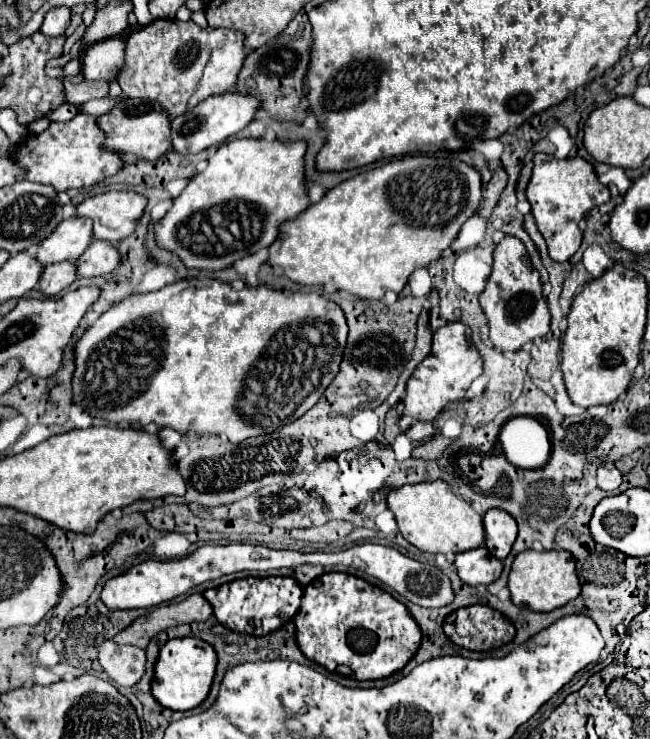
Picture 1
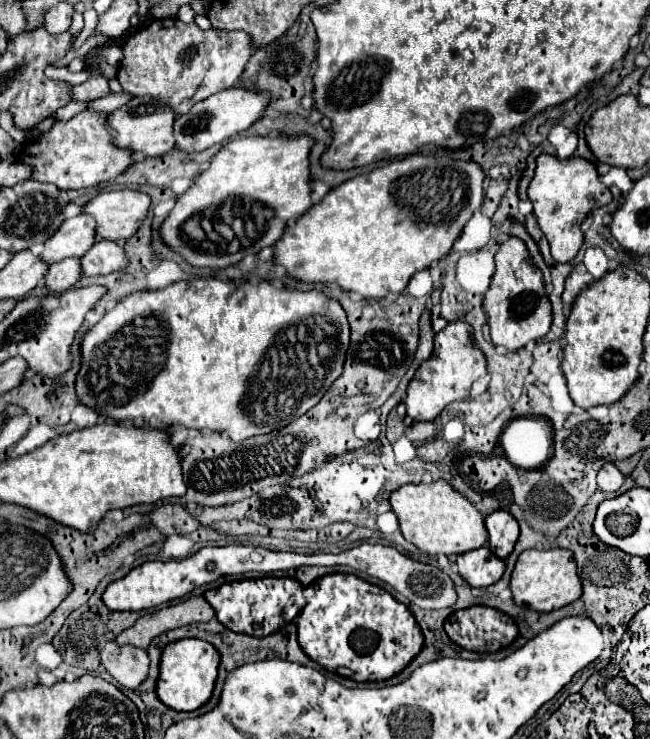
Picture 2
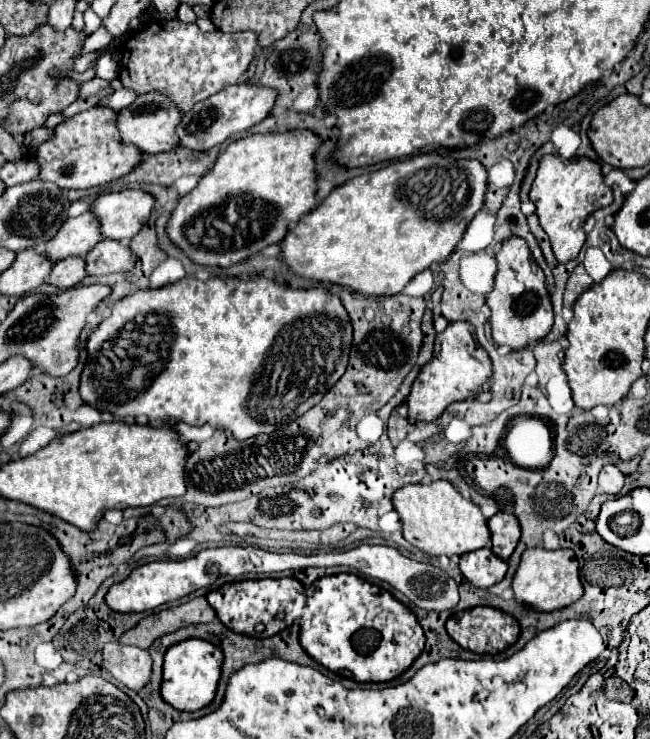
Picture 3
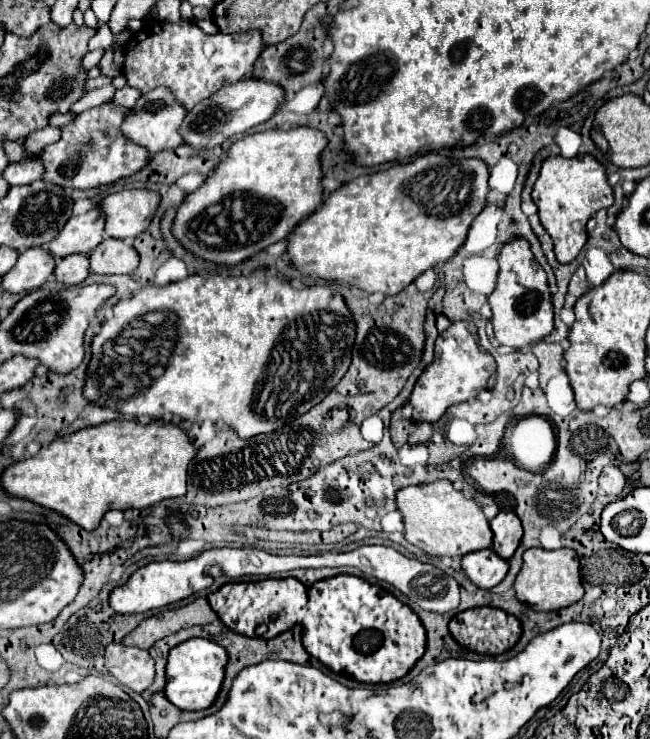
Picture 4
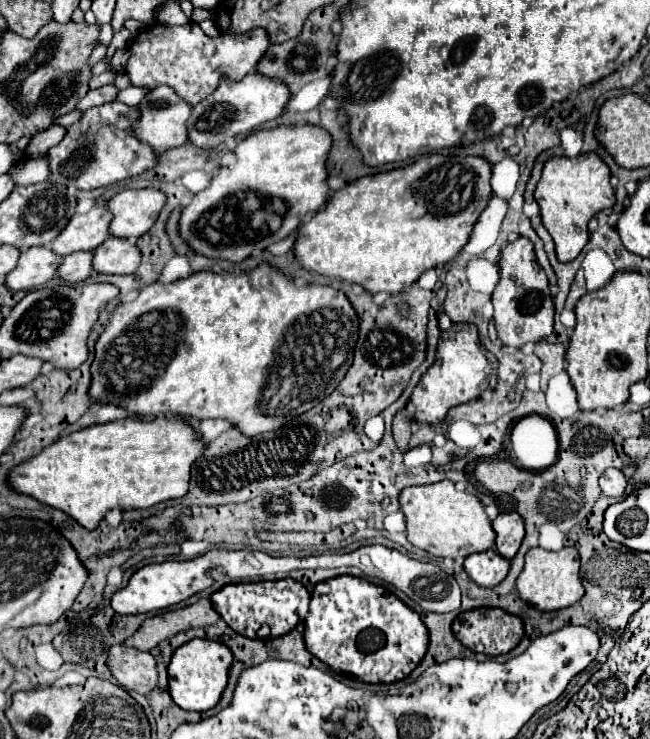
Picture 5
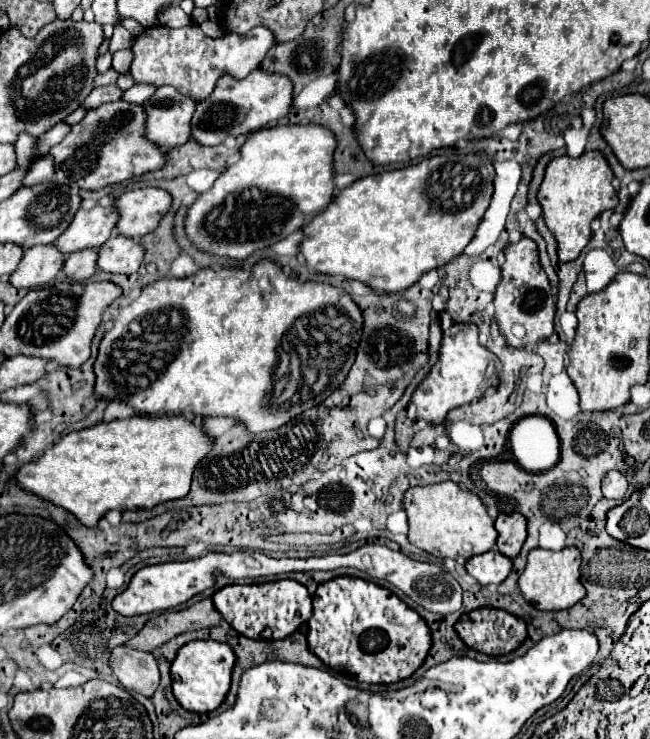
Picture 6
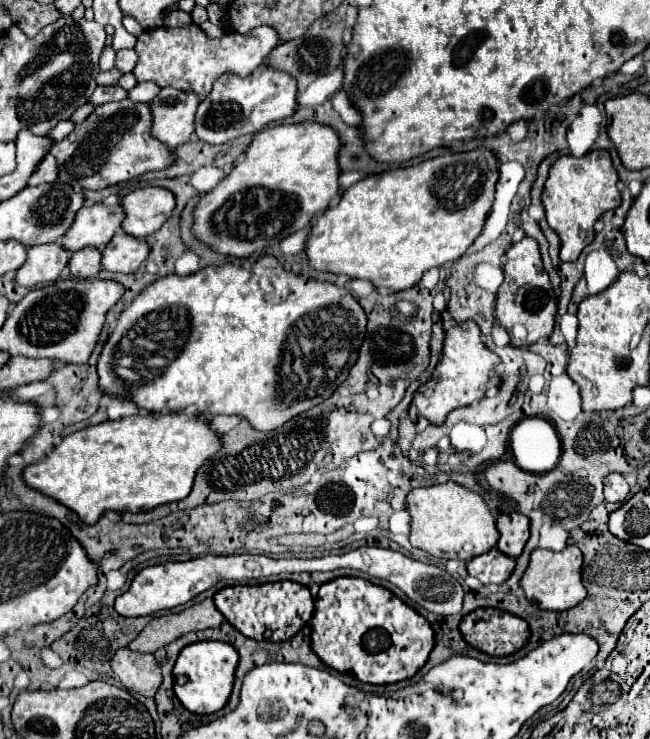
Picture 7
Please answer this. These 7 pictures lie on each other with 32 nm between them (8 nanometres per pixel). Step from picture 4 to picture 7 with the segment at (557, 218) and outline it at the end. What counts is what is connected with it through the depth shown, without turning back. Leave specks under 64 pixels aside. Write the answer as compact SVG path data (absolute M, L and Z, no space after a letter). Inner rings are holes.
M590 150L580 158L560 156L548 172L548 180L542 190L542 206L546 210L548 226L560 236L560 260L578 260L584 246L592 240L593 225L606 210L620 206L620 192L616 188L618 176L610 162L610 154L604 150Z

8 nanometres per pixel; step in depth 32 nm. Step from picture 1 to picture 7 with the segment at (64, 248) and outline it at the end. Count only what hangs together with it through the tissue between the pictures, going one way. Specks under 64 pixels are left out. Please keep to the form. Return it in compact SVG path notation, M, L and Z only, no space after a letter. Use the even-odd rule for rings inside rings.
M94 204L90 208L80 208L80 212L72 222L72 228L68 228L60 244L68 252L76 252L86 246L102 248L120 230L122 218L124 218L124 212L120 204L116 206Z

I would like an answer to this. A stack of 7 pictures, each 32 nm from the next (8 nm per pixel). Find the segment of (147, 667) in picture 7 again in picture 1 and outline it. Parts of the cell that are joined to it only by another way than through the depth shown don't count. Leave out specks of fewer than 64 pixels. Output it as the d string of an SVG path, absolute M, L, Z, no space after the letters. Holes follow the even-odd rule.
M112 640L98 650L98 662L104 672L120 686L134 686L146 670L146 654L136 646L120 646Z

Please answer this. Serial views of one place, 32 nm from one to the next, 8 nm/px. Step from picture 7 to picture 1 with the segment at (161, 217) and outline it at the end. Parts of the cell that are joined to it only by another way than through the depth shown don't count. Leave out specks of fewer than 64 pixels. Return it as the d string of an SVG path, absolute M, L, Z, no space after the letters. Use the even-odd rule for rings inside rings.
M104 192L90 196L76 206L78 218L92 220L92 236L106 242L120 242L132 234L146 198L136 192Z

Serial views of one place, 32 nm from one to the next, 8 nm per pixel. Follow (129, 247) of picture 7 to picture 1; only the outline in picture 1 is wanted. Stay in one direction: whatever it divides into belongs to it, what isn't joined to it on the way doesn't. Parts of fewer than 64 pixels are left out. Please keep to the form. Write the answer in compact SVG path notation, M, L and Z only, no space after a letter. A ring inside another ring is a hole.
M92 240L92 246L84 250L84 254L76 260L76 276L88 278L88 276L102 276L118 268L120 254L116 246L104 240Z

